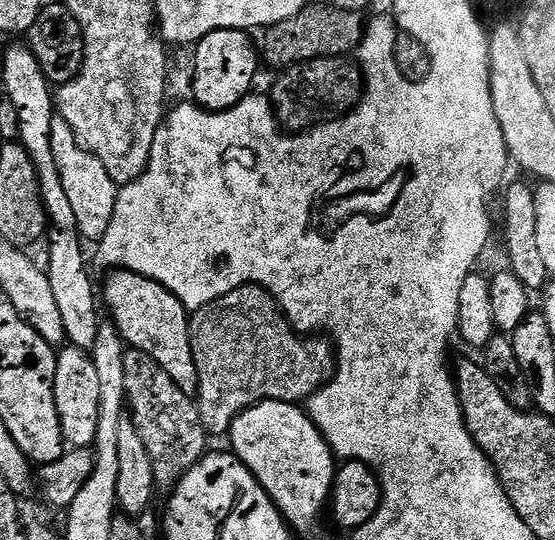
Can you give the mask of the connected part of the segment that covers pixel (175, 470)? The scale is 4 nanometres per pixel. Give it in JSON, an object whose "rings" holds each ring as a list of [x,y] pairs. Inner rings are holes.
{"rings":[[[132,349],[125,353],[125,397],[133,423],[138,427],[153,461],[153,482],[165,493],[172,492],[177,482],[207,454],[207,432],[198,404],[183,393],[171,377],[167,377],[165,370],[151,356]]]}

